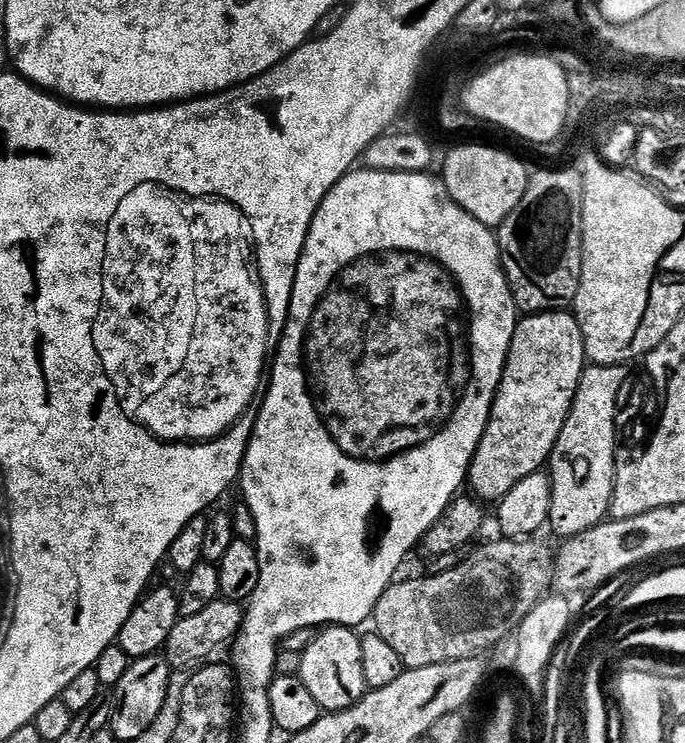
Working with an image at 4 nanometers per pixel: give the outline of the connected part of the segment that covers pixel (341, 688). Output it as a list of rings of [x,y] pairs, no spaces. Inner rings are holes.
[[[329,625],[319,631],[316,640],[301,653],[299,678],[320,708],[327,713],[352,708],[366,693],[362,662],[356,660],[360,636],[350,628]]]

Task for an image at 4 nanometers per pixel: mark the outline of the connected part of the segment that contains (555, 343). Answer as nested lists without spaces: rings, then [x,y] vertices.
[[[571,311],[537,312],[525,315],[519,321],[510,342],[505,372],[494,398],[493,409],[490,410],[489,424],[482,440],[475,443],[476,453],[468,467],[467,487],[481,501],[501,501],[518,482],[522,482],[527,475],[541,471],[551,461],[554,442],[558,442],[558,434],[562,434],[562,426],[572,409],[574,394],[585,367],[582,330]]]

